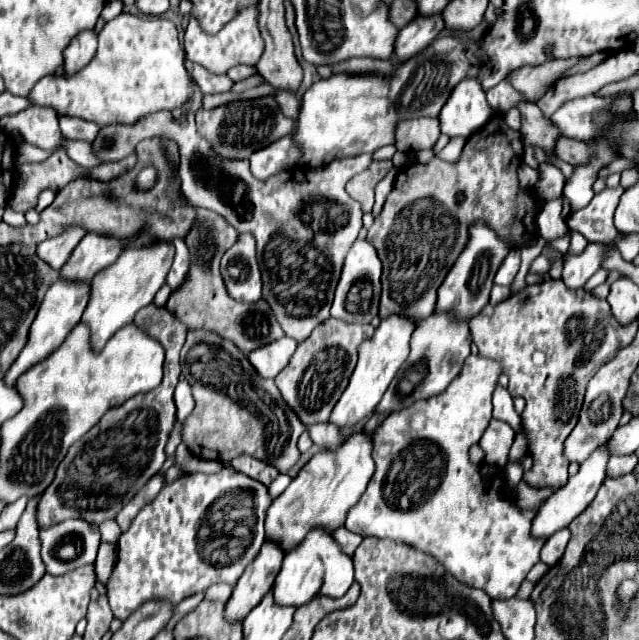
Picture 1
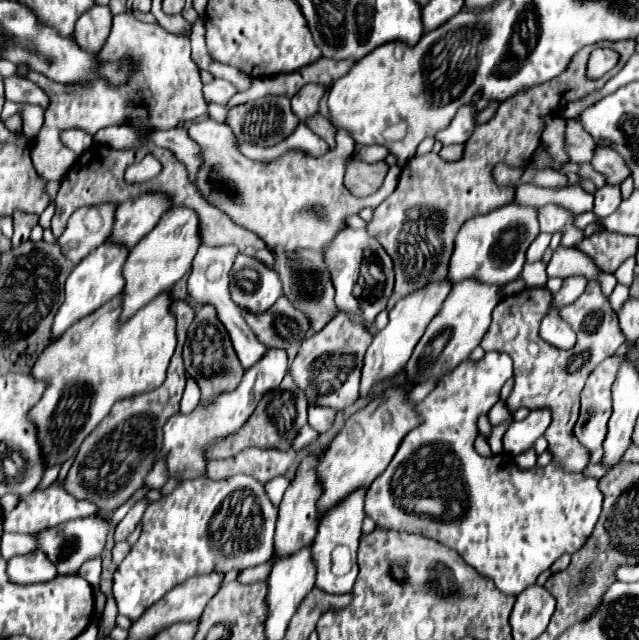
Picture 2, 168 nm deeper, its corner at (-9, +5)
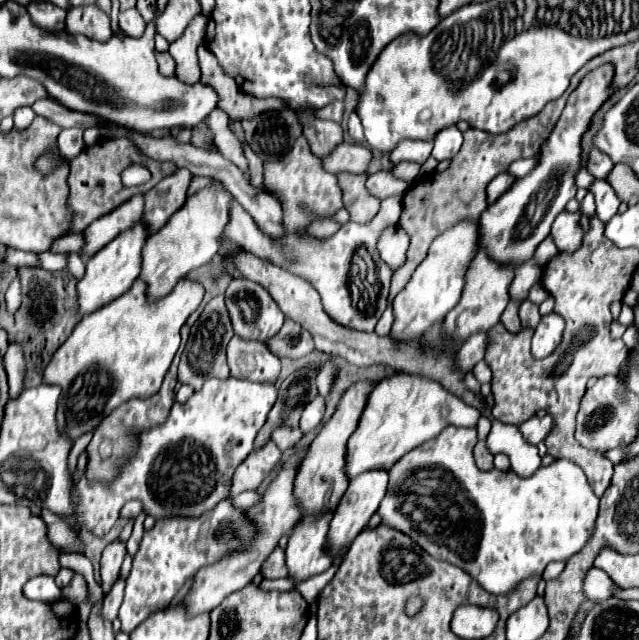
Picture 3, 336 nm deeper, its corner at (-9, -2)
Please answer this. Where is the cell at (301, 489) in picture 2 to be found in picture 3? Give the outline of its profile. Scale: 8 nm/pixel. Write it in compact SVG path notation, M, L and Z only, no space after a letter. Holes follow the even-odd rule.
M356 381L352 387L348 387L340 397L334 415L324 423L324 427L320 429L320 433L312 441L310 449L306 451L306 455L300 463L300 471L296 475L296 481L294 481L294 495L300 503L304 517L306 515L322 515L326 511L332 511L338 505L338 501L342 499L342 495L348 487L348 475L344 471L346 445L348 445L350 435L358 427L358 421L360 421L364 407L366 407L370 391L372 391L370 381Z

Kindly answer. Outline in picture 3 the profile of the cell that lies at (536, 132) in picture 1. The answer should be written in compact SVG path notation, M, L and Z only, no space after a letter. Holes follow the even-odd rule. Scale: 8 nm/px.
M598 149L590 151L590 159L588 159L588 173L594 175L596 179L606 179L608 173L612 171L614 163L612 159L608 159L608 155L600 153Z

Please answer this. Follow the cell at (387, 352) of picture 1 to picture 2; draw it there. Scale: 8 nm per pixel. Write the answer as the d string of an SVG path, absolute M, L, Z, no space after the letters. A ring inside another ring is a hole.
M444 280L444 282L432 282L426 288L422 288L420 292L414 292L412 296L406 296L404 300L398 300L398 304L390 310L390 322L386 324L384 330L380 330L374 336L374 342L366 350L364 368L362 368L362 382L360 382L360 392L358 392L360 398L368 396L368 392L376 384L394 378L404 368L404 364L410 360L410 356L414 352L414 346L418 344L420 336L424 334L424 328L428 326L428 322L432 320L432 316L440 310L440 304L448 296L450 288L452 286L448 284L448 280Z

